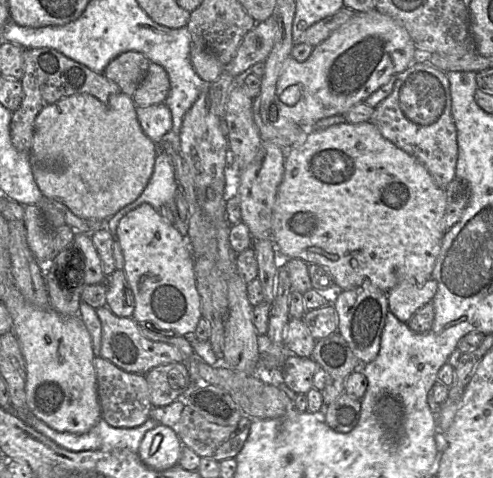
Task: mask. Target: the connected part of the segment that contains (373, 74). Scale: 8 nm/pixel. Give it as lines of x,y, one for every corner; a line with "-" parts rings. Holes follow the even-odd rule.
376,9
357,13
350,20
335,30
326,40
313,48
309,58
298,62
289,57
283,66
276,84
275,104
278,119
275,127
300,125
311,129
319,120
336,115
344,115
350,108
364,101
392,76
405,71
414,62
416,47
407,30
391,17
381,14
-
302,85
302,95
293,106
282,103
282,92
289,86

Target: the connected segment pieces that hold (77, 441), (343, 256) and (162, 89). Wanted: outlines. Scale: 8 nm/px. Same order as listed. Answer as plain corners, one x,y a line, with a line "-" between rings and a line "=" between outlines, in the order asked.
17,415
23,422
61,447
74,451
129,449
138,452
139,445
145,433
160,423
149,417
142,425
134,428
116,428
100,418
90,431
83,434
59,432
46,425
43,421
29,415
=
344,122
322,130
309,130
301,144
287,150
283,179
277,190
272,213
272,240
281,260
298,258
308,264
314,263
324,267
331,274
335,284
343,291
359,287
364,283
371,283
388,293
406,279
413,279
417,283
425,283
432,279
432,272
446,233
444,231
446,203
445,189
434,182
427,169
415,158
385,139
373,123
=
150,63
145,79
132,96
136,107
146,108
156,104
164,104
170,91
170,80
165,69

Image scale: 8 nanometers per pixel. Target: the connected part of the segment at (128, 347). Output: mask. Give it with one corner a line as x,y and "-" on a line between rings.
107,306
96,308
96,314
101,323
100,356
122,370
145,375
156,366
184,362
181,352
175,346
146,338
140,332
142,324
136,322
132,317
118,317

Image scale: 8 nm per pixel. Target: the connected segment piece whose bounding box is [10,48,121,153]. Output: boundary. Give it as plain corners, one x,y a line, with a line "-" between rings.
24,49
22,58
24,75
20,81
23,99
20,107
12,112
10,122
11,141
20,152
30,153
35,119
44,108
62,99
79,94
89,94
102,102
106,102
110,96
121,93
119,87
103,74
93,72
54,49

